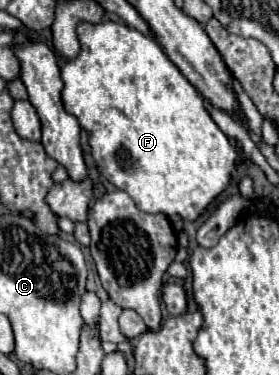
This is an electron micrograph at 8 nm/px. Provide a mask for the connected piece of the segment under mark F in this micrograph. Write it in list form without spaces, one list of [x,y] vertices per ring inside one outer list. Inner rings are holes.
[[[82,22],[76,28],[78,40],[80,40],[80,52],[76,58],[66,60],[62,66],[62,80],[64,80],[64,90],[62,90],[62,102],[66,112],[74,114],[80,122],[80,126],[88,132],[88,142],[90,142],[91,156],[100,170],[100,174],[104,178],[108,178],[118,190],[124,190],[126,194],[130,194],[130,198],[134,200],[134,204],[150,214],[178,214],[182,220],[196,220],[206,206],[228,186],[232,172],[236,170],[234,162],[236,162],[236,150],[230,146],[226,134],[216,126],[216,122],[210,118],[210,114],[204,108],[204,102],[200,98],[200,94],[196,92],[196,88],[184,78],[184,74],[174,66],[174,62],[164,54],[164,50],[158,46],[158,42],[150,40],[148,36],[140,34],[134,28],[128,28],[126,24],[118,24],[118,22],[106,22],[106,24],[88,24]]]

